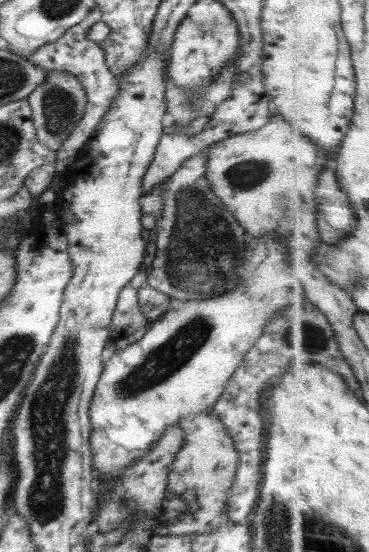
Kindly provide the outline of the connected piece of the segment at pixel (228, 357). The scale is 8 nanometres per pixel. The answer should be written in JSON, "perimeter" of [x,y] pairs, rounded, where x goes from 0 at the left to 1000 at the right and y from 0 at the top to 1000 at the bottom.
{"perimeter":[[[737,424],[710,429],[667,426],[664,431],[667,471],[664,476],[653,476],[642,484],[642,496],[667,509],[656,520],[645,518],[599,536],[507,545],[491,562],[474,562],[469,551],[461,563],[401,589],[401,600],[377,616],[374,621],[385,632],[385,659],[374,665],[341,659],[320,649],[320,639],[306,641],[282,659],[241,737],[247,777],[255,783],[255,792],[271,792],[266,795],[271,803],[255,803],[255,795],[241,792],[249,817],[271,817],[271,821],[249,822],[260,875],[266,871],[304,871],[314,853],[336,851],[341,844],[369,837],[369,832],[382,824],[382,821],[336,817],[336,810],[304,803],[282,788],[287,748],[363,752],[379,763],[390,763],[401,777],[412,777],[423,784],[423,795],[434,795],[455,775],[485,770],[491,755],[515,755],[528,748],[575,743],[596,716],[610,710],[612,692],[659,656],[669,636],[710,607],[710,598],[721,594],[737,571],[767,563],[783,553],[805,553],[805,549],[835,553],[840,547],[827,525],[824,505],[818,505],[816,520],[805,520],[808,505],[789,498],[775,447],[759,440],[753,431]]]}

